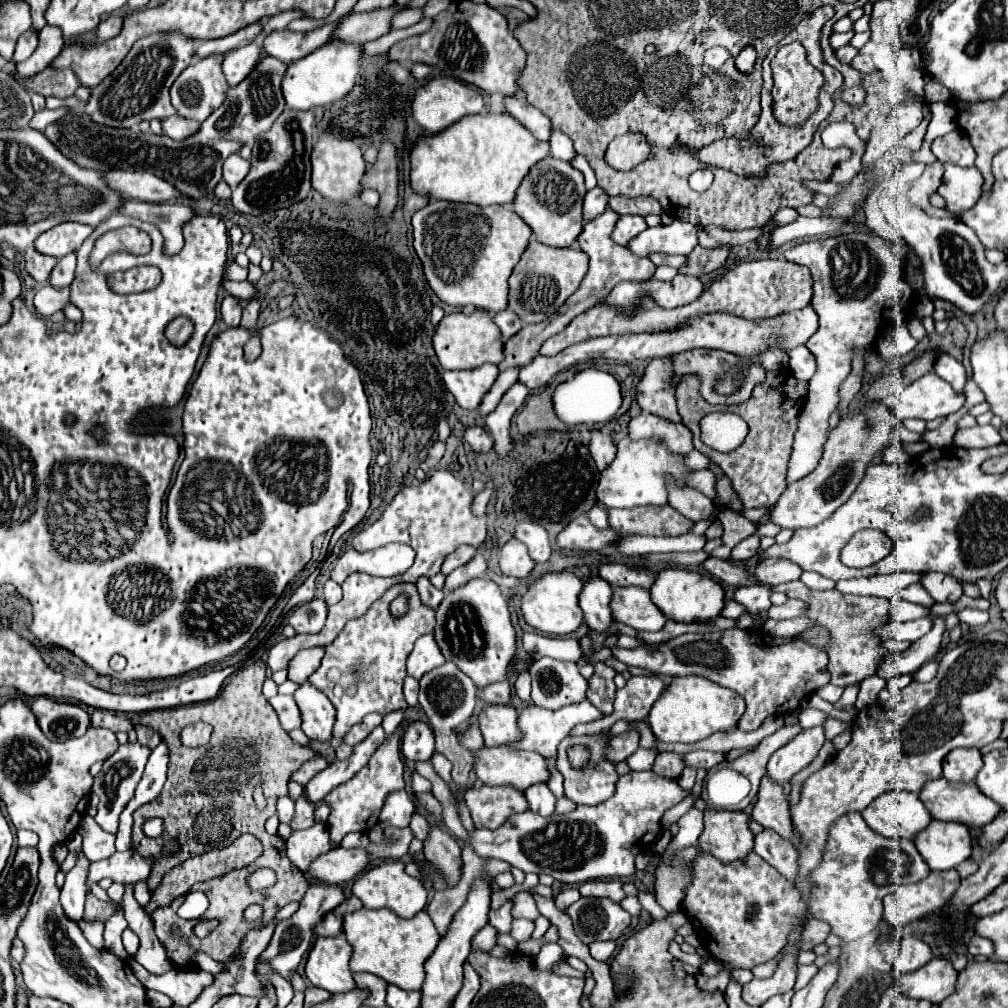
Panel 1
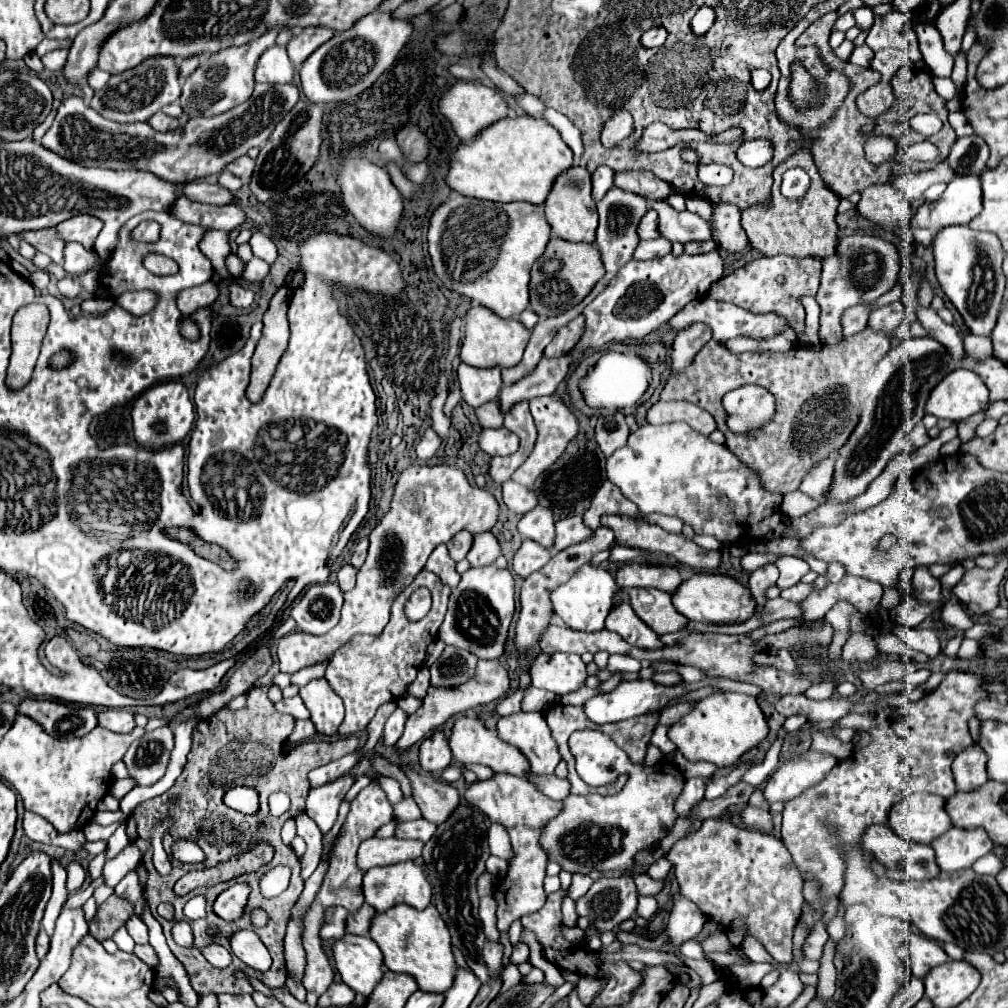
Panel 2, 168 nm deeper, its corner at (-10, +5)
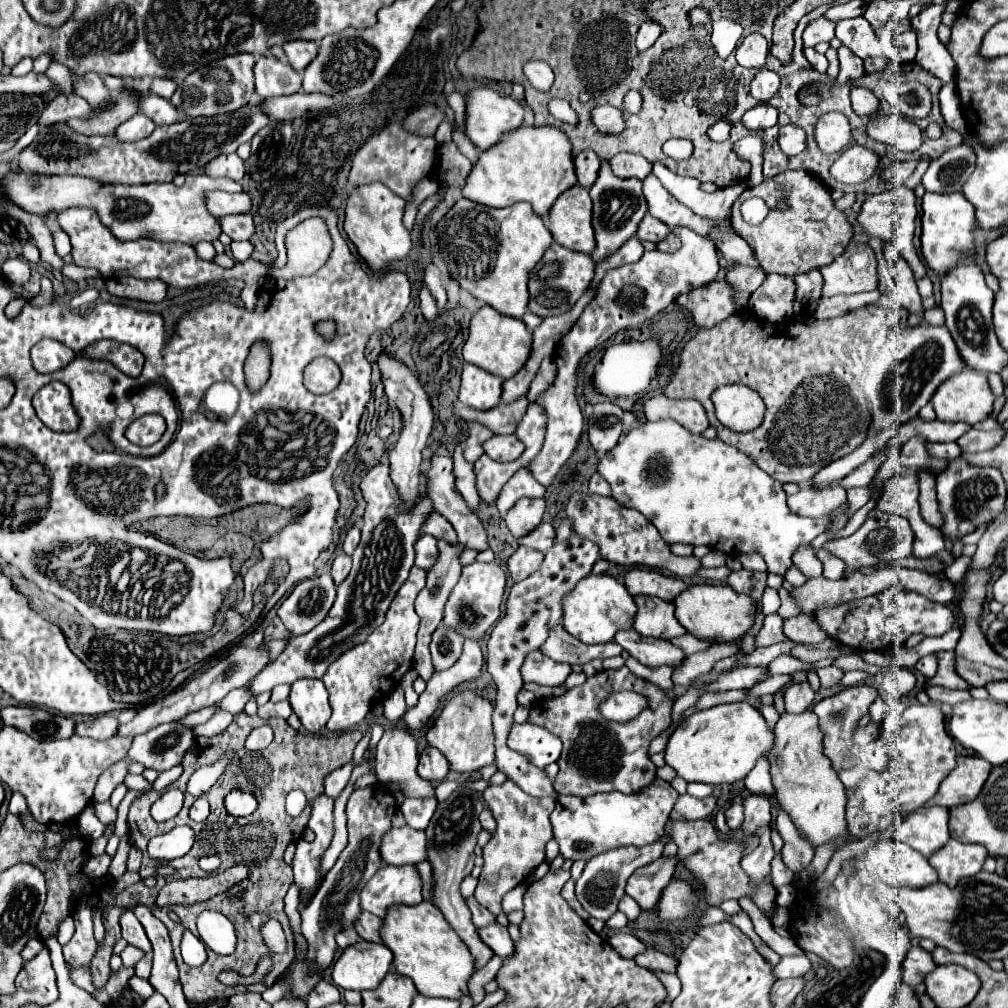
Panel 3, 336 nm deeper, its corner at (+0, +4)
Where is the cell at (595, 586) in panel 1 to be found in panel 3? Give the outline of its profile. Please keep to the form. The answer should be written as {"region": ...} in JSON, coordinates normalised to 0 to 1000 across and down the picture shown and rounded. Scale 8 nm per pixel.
{"region":[[[629,624],[613,626],[609,630],[609,636],[619,646],[623,646],[629,654],[633,654],[637,660],[643,660],[643,662],[655,662],[655,660],[667,660],[667,662],[671,662],[679,654],[677,644],[669,642],[665,636],[637,632]]]}

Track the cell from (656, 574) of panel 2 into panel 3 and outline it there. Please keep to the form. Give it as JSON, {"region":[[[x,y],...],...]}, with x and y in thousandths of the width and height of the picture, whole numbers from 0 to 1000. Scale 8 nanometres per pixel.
{"region":[[[627,564],[619,570],[619,580],[625,590],[645,590],[661,596],[669,596],[679,584],[679,576],[673,572],[657,570],[649,564]]]}

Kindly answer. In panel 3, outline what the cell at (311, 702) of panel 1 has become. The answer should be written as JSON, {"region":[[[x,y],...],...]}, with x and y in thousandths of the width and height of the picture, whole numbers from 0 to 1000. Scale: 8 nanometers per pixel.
{"region":[[[298,674],[290,678],[288,699],[308,727],[315,727],[329,709],[325,686],[317,674]]]}

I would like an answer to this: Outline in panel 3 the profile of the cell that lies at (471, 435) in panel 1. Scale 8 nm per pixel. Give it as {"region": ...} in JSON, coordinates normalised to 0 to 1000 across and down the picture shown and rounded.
{"region":[[[490,432],[480,439],[480,449],[490,457],[510,457],[520,447],[512,432]]]}

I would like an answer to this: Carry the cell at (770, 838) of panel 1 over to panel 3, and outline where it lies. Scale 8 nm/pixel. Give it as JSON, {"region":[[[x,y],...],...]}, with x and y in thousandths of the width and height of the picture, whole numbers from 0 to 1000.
{"region":[[[730,795],[722,805],[720,805],[720,816],[724,822],[734,822],[738,814],[738,801],[734,795]]]}

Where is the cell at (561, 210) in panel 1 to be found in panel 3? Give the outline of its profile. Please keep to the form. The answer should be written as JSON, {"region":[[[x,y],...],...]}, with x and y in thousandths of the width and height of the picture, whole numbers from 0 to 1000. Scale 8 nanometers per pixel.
{"region":[[[571,184],[552,197],[544,209],[544,229],[550,239],[562,247],[587,251],[591,241],[587,227],[587,197],[583,188]]]}

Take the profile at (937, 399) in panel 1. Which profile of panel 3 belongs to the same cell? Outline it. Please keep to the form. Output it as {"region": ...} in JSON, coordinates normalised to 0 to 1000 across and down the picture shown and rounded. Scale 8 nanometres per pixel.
{"region":[[[960,366],[940,374],[929,386],[923,400],[933,418],[958,418],[966,422],[982,412],[986,392],[978,372]]]}

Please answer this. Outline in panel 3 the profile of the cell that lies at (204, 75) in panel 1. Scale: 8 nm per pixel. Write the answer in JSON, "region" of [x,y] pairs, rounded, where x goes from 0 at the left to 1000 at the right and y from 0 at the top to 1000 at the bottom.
{"region":[[[234,53],[194,68],[177,84],[175,92],[171,94],[171,104],[187,116],[198,116],[198,114],[210,116],[238,108],[252,94],[252,74],[250,74],[252,61],[254,61],[252,55],[248,53]]]}

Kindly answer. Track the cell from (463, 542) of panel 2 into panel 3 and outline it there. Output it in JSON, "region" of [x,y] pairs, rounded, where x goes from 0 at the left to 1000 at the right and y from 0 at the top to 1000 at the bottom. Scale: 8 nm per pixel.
{"region":[[[437,509],[429,511],[429,515],[425,515],[425,519],[421,519],[421,529],[433,533],[435,537],[452,539],[452,527],[446,523],[446,519]]]}

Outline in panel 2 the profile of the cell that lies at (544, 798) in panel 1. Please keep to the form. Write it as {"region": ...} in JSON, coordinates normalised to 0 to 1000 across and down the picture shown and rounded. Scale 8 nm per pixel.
{"region":[[[514,706],[494,714],[494,730],[518,744],[532,768],[550,768],[556,756],[554,738],[536,706]]]}

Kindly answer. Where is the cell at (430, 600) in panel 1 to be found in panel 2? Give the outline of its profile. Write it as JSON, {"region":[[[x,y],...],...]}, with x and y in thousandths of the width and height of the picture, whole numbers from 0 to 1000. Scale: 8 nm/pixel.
{"region":[[[433,542],[433,544],[431,544],[431,548],[429,548],[427,554],[425,554],[423,565],[435,569],[437,575],[438,575],[440,579],[448,581],[448,583],[456,577],[456,569],[452,567],[452,558],[446,554],[442,542]]]}

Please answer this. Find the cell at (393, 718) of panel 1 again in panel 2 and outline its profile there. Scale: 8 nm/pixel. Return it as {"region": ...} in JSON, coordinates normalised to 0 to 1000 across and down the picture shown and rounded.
{"region":[[[406,688],[395,692],[395,700],[405,709],[410,708],[418,700],[419,694],[414,693]]]}

